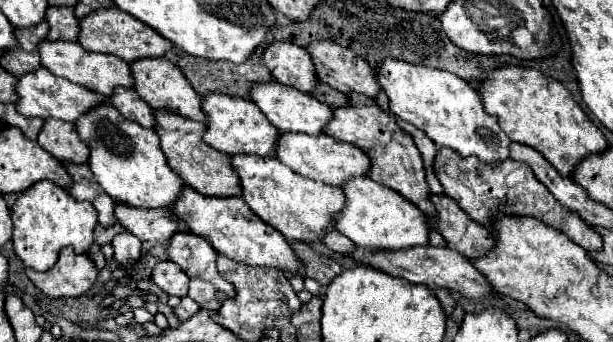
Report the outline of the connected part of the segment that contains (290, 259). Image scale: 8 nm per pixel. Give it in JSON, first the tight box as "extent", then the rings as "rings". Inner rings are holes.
{"extent":[170,186,304,274],"rings":[[[186,186],[182,190],[180,198],[170,208],[178,218],[182,218],[188,224],[188,228],[192,228],[190,230],[192,234],[206,238],[212,244],[212,248],[222,256],[228,256],[228,258],[248,264],[248,266],[276,268],[276,270],[282,270],[288,274],[304,272],[302,262],[298,260],[298,256],[290,248],[290,244],[284,240],[284,236],[276,228],[262,222],[248,208],[244,198],[206,198],[204,194]]]}

